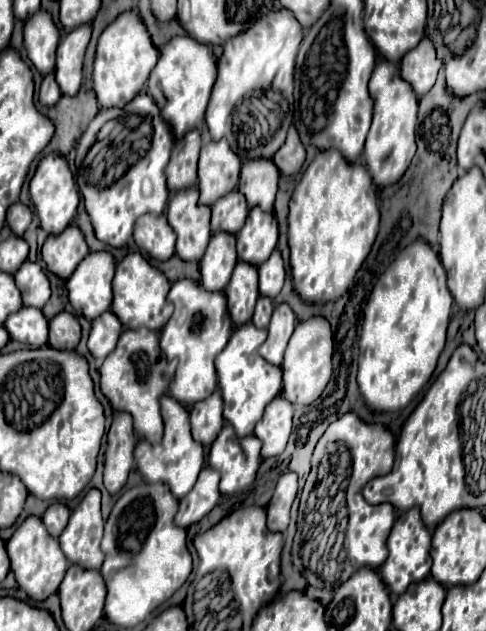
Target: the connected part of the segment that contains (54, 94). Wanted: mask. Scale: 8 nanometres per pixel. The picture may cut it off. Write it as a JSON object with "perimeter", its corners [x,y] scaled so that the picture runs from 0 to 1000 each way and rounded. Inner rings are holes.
{"perimeter":[[[111,116],[95,119],[86,128],[86,138],[82,138],[82,163],[95,170],[107,170],[119,163],[123,154],[128,154],[128,144],[111,125]]]}

